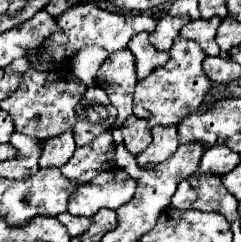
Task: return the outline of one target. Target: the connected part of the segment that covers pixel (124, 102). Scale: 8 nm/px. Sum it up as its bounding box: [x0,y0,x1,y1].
[96,48,138,126]

